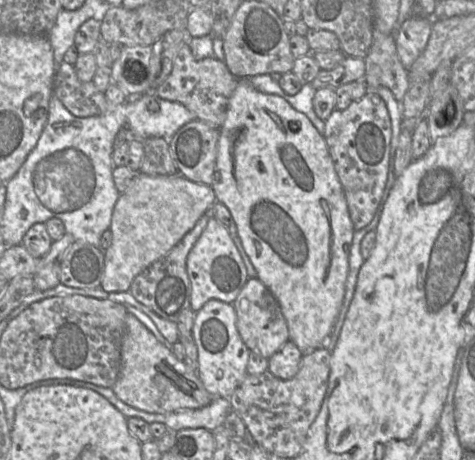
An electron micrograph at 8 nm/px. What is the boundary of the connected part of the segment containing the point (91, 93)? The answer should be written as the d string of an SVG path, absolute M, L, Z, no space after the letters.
M62 62L54 79L54 94L77 117L102 115L109 109L105 93L93 81L79 80L73 65Z

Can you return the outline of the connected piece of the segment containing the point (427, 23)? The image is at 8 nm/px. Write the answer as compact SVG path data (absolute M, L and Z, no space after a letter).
M417 15L407 18L396 35L398 56L403 66L410 67L426 48L433 26L433 16Z

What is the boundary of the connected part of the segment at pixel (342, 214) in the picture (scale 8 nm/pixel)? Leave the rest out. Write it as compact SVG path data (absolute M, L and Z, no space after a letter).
M246 78L238 80L228 104L225 121L219 130L217 159L211 184L216 200L224 204L230 211L243 248L257 272L257 278L271 291L279 303L287 322L289 341L293 342L303 354L325 348L325 343L333 331L343 304L349 272L349 252L355 229L350 218L346 196L324 135L317 131L304 113L297 111L284 98L257 90Z

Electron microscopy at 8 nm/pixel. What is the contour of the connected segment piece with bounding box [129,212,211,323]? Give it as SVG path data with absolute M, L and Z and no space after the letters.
M210 212L204 214L175 247L137 275L131 284L129 292L132 296L165 320L177 323L182 312L191 309L191 282L187 274L186 260L193 245L206 228L210 217Z

